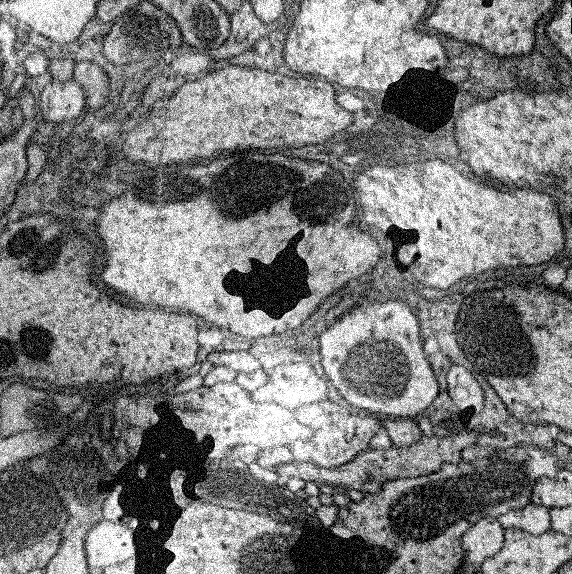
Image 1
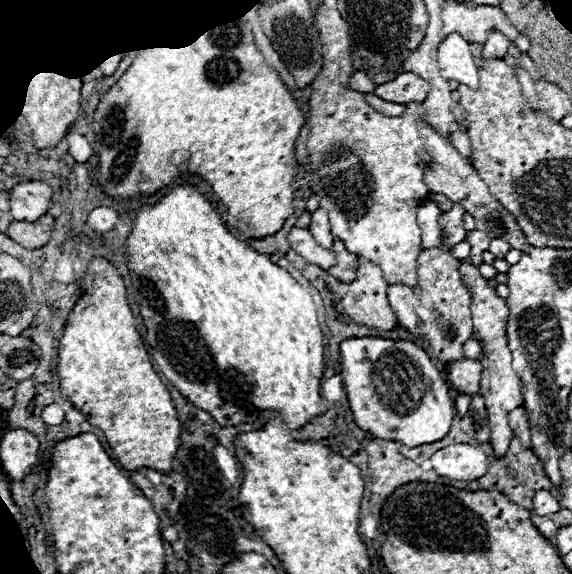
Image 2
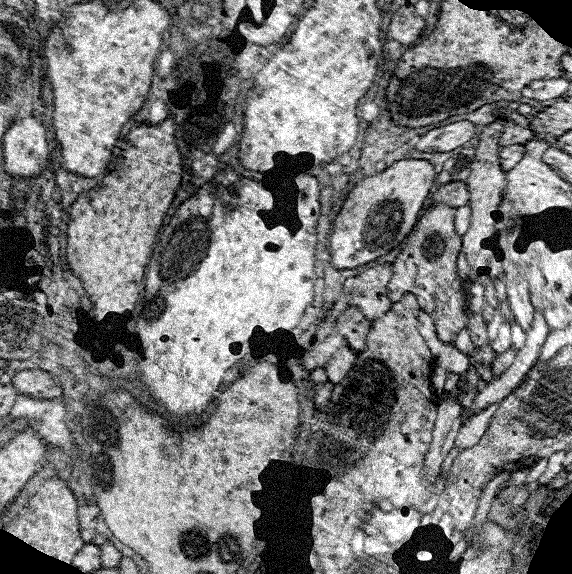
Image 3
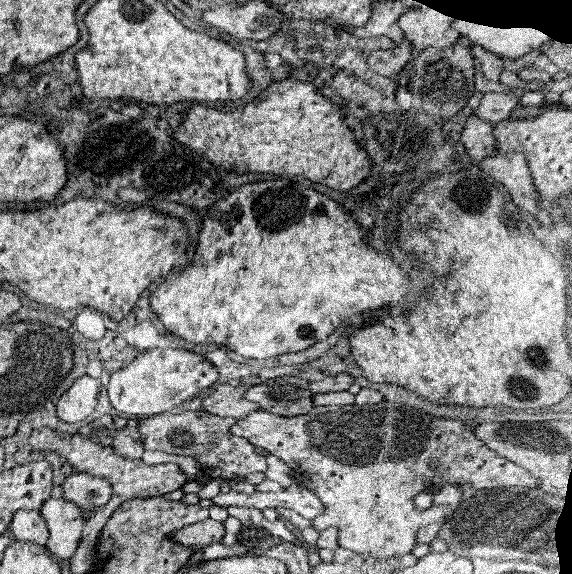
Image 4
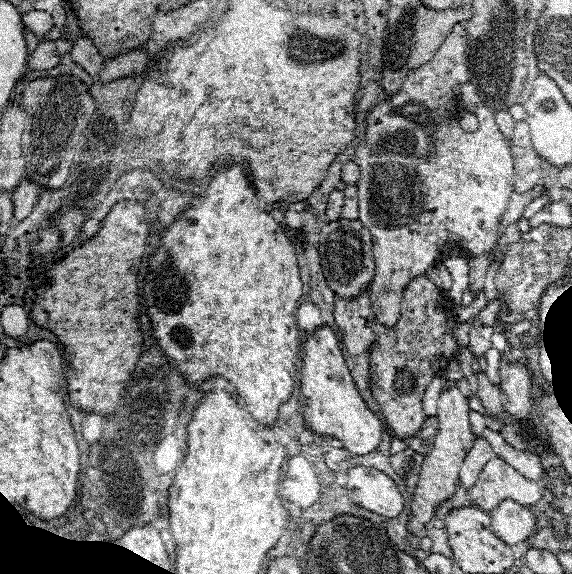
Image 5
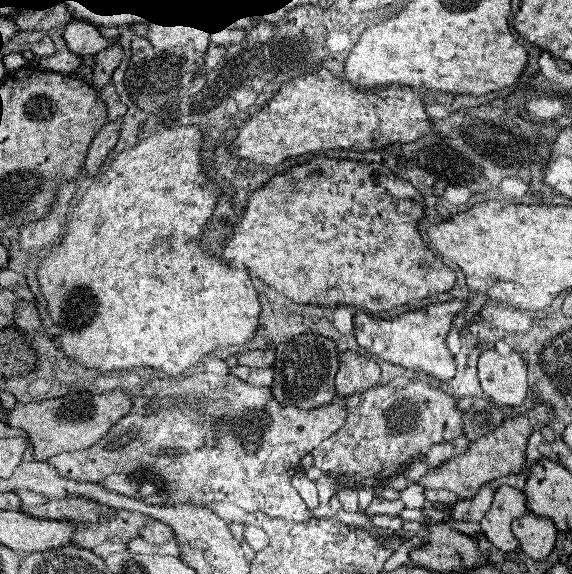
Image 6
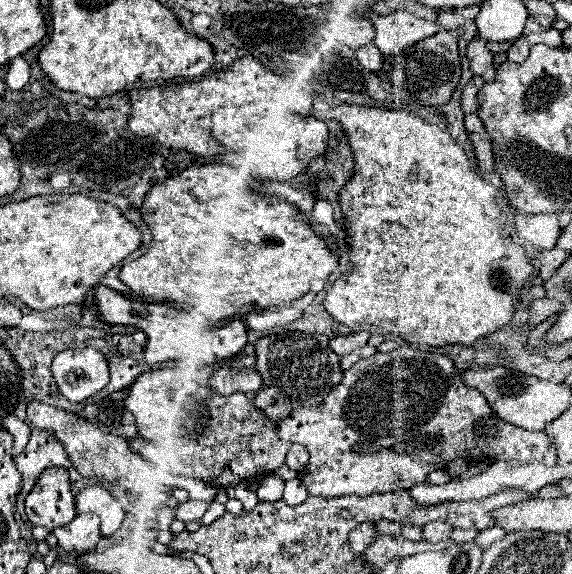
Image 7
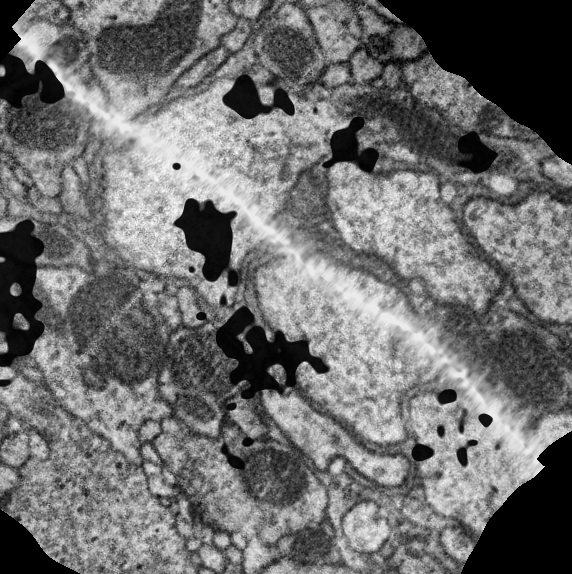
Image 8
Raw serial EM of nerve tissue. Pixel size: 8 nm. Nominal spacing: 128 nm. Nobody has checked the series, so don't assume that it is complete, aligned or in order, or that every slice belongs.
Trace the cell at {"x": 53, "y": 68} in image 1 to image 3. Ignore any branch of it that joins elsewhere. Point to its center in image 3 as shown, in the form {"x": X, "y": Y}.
{"x": 3, "y": 400}

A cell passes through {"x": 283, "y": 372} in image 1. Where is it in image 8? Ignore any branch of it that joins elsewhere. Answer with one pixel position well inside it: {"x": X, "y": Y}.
{"x": 240, "y": 412}

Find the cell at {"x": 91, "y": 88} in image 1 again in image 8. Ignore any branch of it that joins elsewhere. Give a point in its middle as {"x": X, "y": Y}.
{"x": 205, "y": 67}

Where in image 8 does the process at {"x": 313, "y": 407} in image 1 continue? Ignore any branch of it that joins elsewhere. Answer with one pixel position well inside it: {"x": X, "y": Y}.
{"x": 265, "y": 488}

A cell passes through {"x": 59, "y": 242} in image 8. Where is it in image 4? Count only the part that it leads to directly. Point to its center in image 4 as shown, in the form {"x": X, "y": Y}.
{"x": 541, "y": 447}

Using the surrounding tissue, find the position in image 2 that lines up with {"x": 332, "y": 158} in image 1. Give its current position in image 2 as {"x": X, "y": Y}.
{"x": 196, "y": 412}

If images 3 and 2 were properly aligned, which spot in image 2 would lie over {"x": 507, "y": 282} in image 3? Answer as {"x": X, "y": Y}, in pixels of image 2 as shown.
{"x": 513, "y": 286}

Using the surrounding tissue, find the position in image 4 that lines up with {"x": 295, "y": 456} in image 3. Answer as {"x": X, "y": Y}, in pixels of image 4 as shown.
{"x": 423, "y": 404}

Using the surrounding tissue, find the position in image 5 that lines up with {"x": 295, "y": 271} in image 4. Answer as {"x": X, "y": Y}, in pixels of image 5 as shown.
{"x": 225, "y": 248}

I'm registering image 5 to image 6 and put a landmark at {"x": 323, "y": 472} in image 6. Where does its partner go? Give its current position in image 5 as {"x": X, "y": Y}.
{"x": 444, "y": 293}

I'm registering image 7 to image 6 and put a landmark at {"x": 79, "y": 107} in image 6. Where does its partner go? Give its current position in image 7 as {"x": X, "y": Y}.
{"x": 505, "y": 91}

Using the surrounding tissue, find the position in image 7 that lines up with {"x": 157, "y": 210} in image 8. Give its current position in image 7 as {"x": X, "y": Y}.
{"x": 436, "y": 284}

